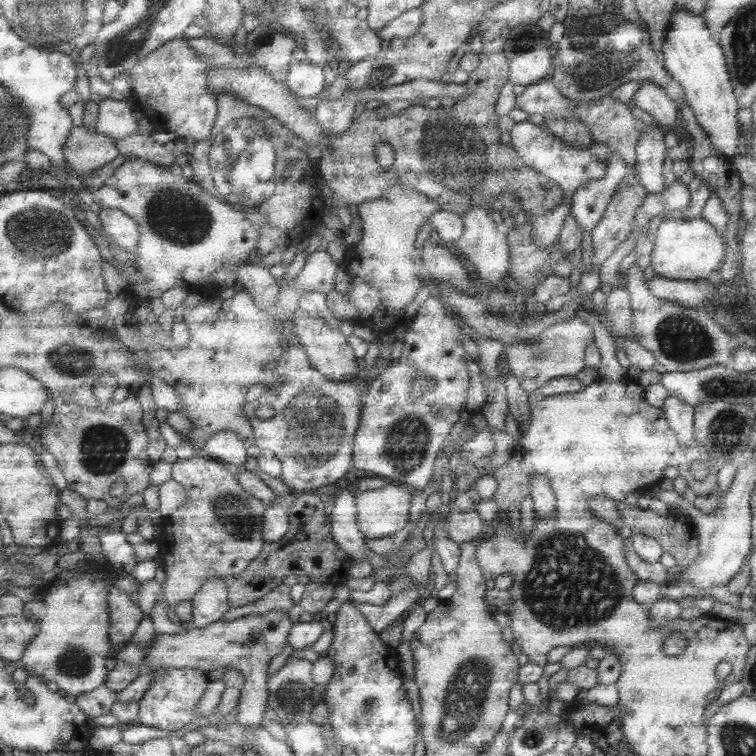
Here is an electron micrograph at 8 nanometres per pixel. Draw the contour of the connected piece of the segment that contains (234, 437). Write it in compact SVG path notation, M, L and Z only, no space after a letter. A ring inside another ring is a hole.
M232 431L216 433L199 451L202 457L244 466L248 460L248 445L238 434Z

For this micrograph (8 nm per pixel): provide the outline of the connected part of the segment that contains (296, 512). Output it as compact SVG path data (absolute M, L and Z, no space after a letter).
M309 492L296 495L297 499L290 509L292 526L282 541L267 543L257 561L253 562L240 576L230 580L229 591L232 608L248 606L264 598L284 584L284 578L291 574L309 576L318 583L333 579L344 579L349 568L354 564L346 552L336 546L331 534L331 516L326 513L326 504L319 498L319 493Z

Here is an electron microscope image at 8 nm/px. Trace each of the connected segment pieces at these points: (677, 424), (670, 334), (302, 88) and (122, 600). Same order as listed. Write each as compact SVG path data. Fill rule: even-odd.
M668 392L662 410L678 442L682 446L691 446L695 442L693 408L682 402L675 394Z
M638 273L625 285L631 306L631 328L637 341L655 356L663 371L702 370L708 366L728 365L737 345L733 336L712 319L710 310L687 309L675 302L655 297Z
M303 55L299 56L290 70L286 84L298 97L314 98L325 88L323 68L311 64Z
M115 586L110 593L110 614L113 618L113 626L111 631L111 637L113 638L113 644L121 644L121 646L128 644L136 640L137 631L140 629L142 622L146 616L141 606L128 595L120 587Z

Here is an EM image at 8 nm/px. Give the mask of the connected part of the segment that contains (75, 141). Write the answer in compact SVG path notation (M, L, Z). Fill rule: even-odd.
M75 127L65 149L68 162L83 179L114 162L121 155L118 140L102 135L89 127Z

